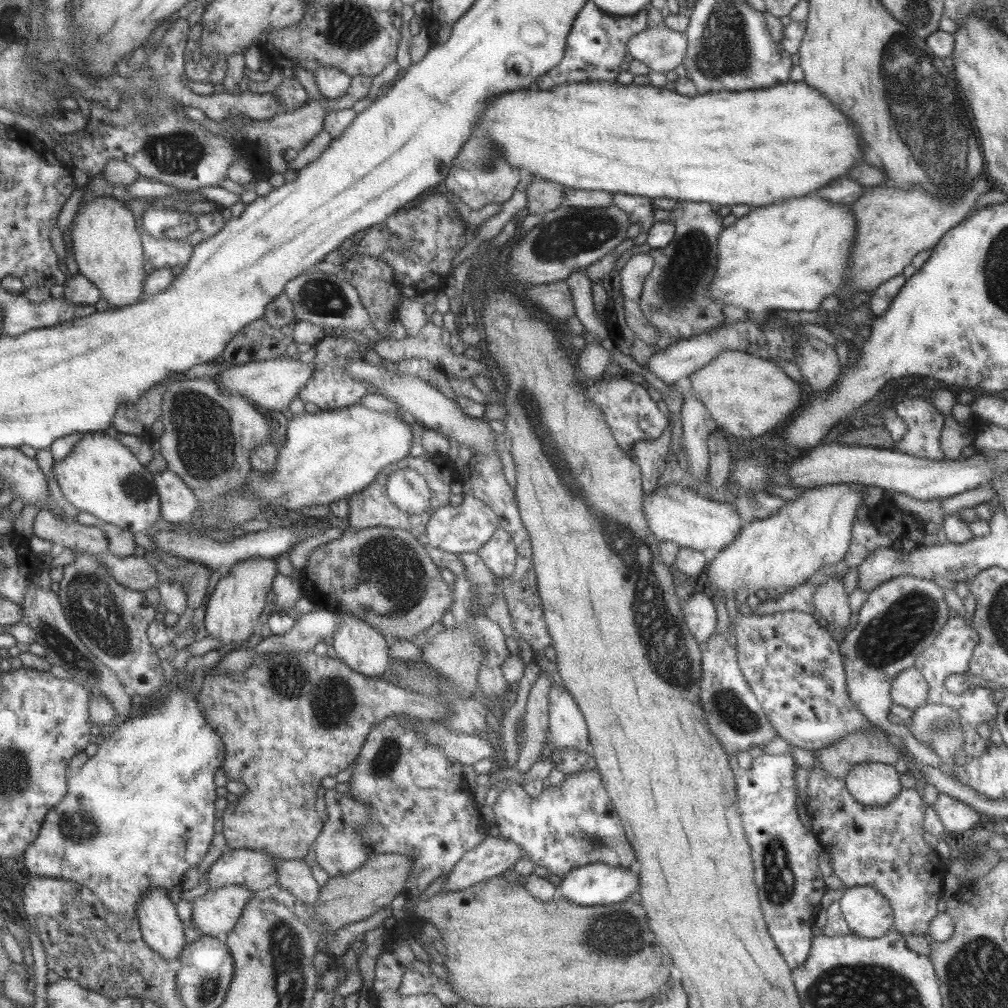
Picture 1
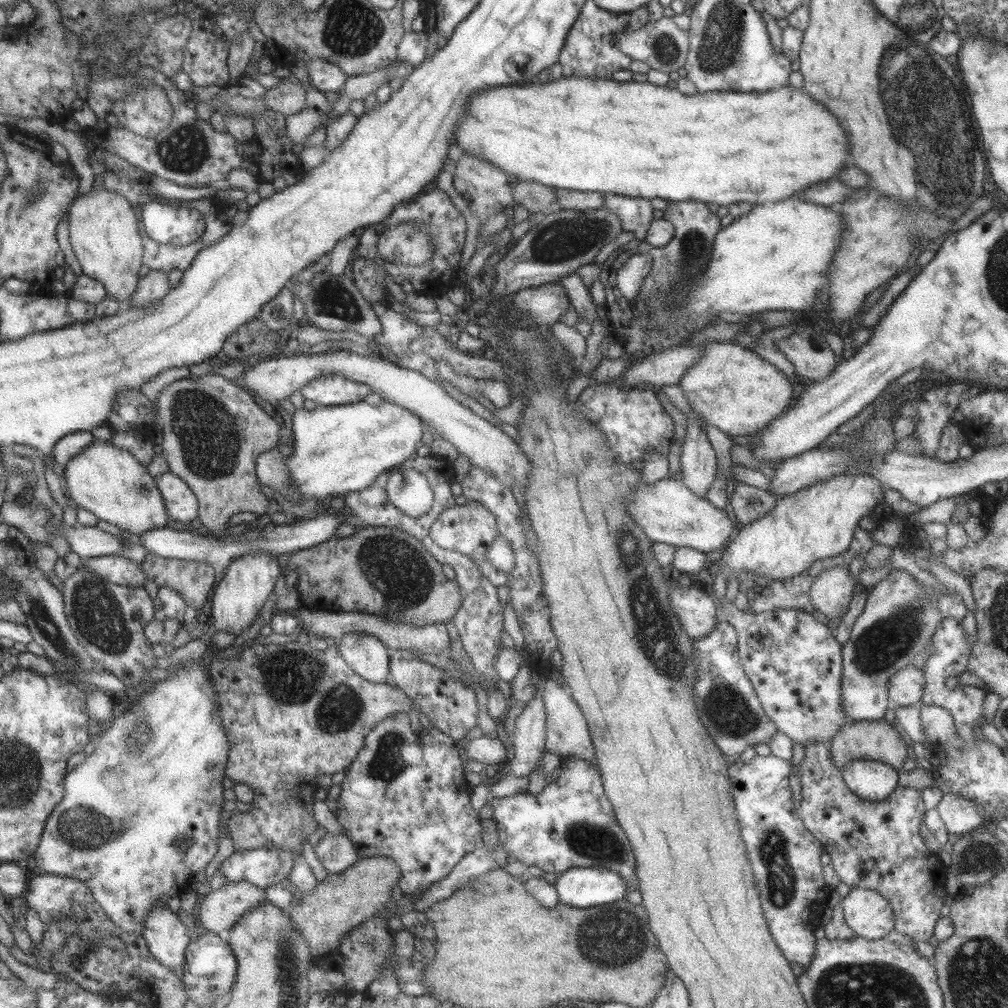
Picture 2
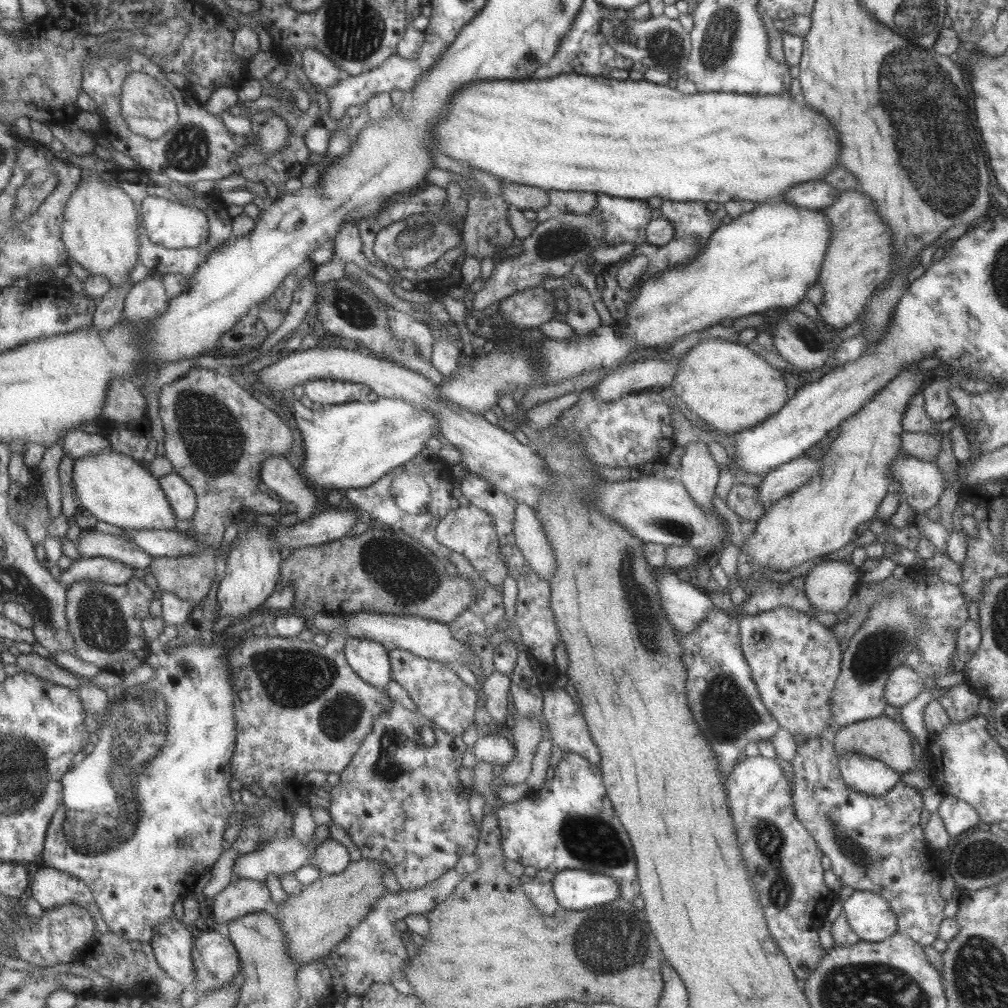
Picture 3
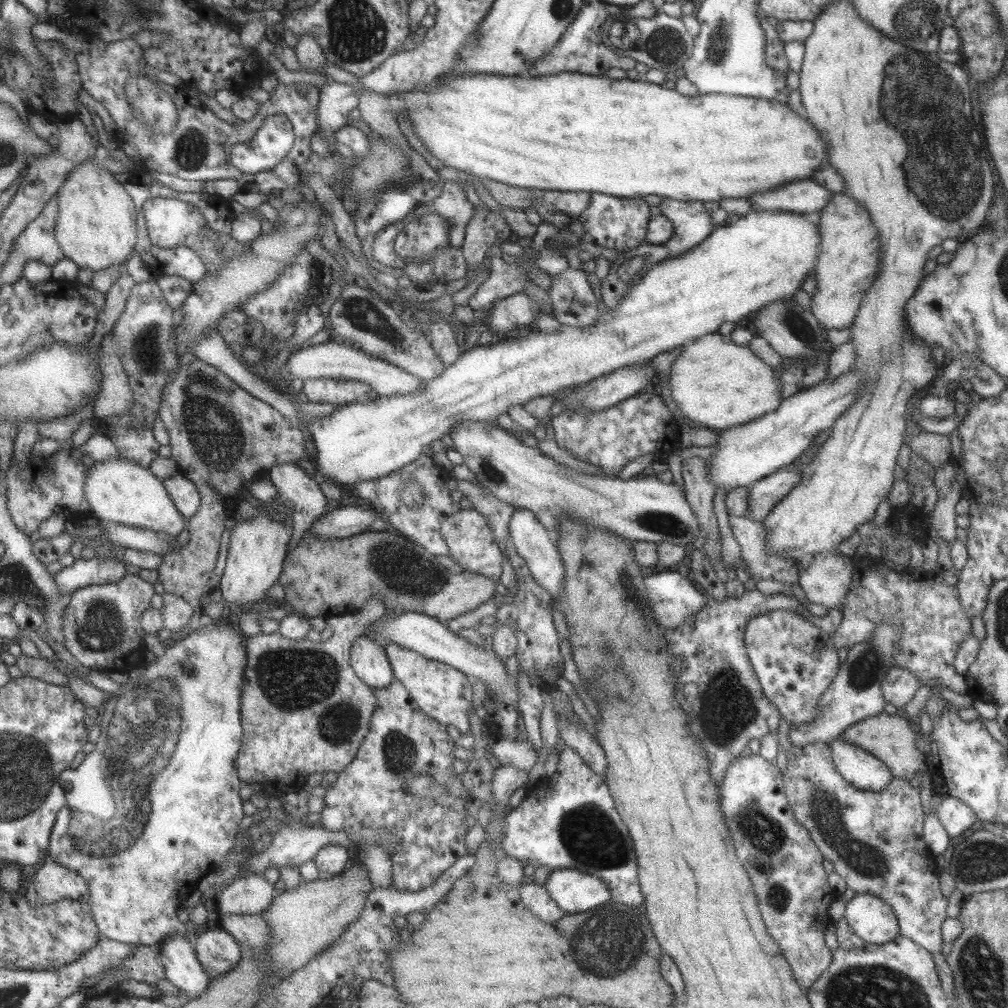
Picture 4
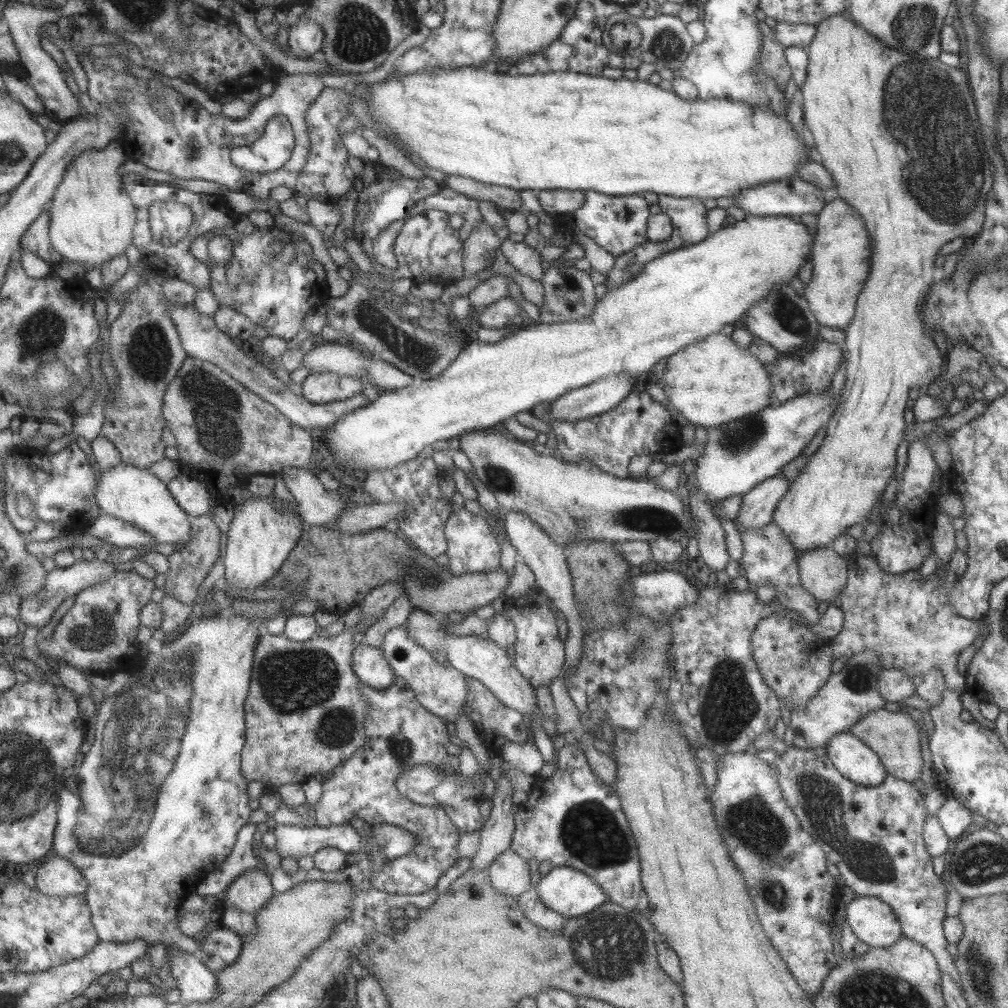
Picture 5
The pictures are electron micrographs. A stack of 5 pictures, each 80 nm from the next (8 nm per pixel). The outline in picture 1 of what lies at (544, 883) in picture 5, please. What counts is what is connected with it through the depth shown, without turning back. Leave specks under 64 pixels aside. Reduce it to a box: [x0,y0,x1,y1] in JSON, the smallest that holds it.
[557,863,638,906]

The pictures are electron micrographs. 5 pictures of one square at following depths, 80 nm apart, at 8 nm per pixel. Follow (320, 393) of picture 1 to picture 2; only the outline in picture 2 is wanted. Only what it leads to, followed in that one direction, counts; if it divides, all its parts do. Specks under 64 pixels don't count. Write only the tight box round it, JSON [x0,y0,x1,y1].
[300,375,372,406]

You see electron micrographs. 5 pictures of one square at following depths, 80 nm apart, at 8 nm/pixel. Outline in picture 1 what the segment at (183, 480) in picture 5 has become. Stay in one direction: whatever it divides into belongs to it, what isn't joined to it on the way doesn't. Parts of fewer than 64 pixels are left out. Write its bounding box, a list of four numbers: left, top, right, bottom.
[152,469,199,527]

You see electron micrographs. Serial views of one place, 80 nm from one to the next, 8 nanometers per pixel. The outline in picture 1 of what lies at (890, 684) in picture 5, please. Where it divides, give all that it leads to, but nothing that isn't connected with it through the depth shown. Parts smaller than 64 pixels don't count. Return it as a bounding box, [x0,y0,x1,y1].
[890,666,928,711]

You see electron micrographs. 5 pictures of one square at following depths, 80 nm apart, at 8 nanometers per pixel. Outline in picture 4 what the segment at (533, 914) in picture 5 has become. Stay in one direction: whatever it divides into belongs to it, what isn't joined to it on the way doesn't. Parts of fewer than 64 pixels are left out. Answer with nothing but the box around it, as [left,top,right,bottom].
[518,883,565,923]

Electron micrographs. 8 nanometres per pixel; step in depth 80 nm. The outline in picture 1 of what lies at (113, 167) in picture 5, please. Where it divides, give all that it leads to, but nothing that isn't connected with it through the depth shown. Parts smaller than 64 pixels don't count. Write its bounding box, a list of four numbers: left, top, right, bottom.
[74,196,146,309]

